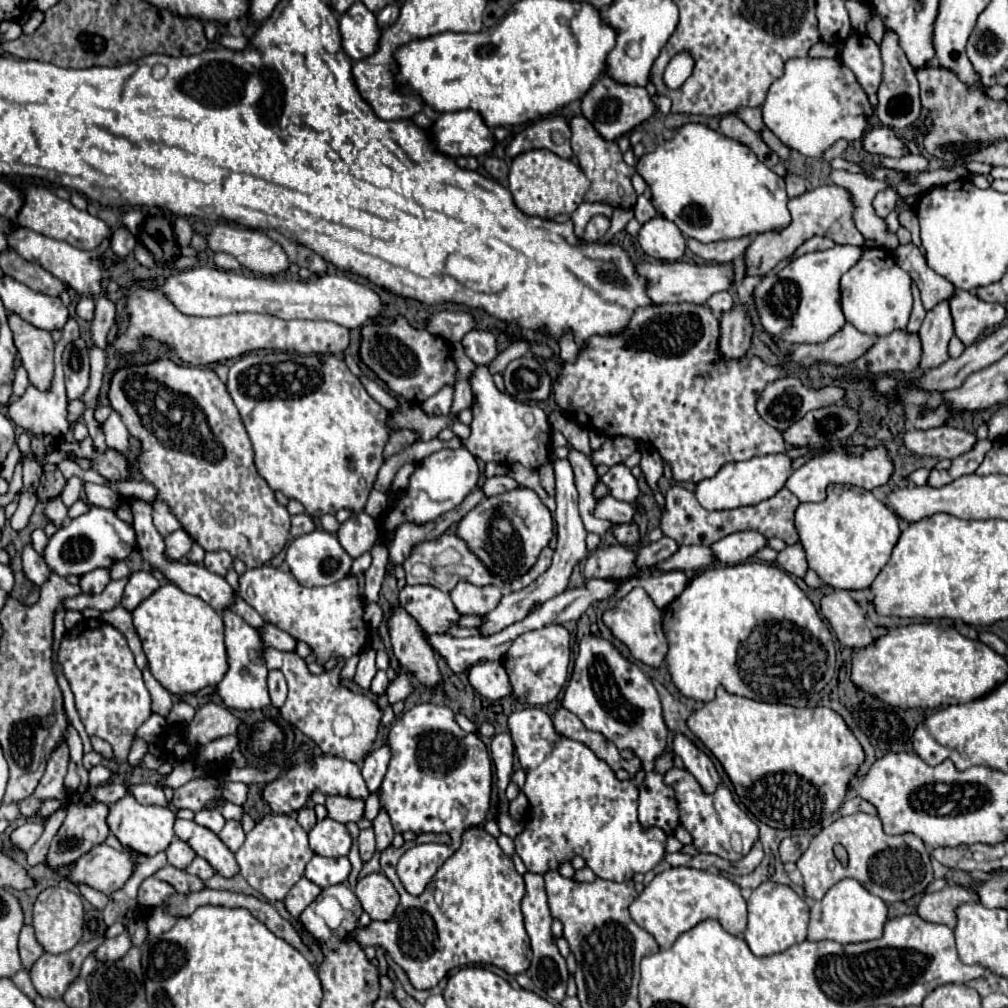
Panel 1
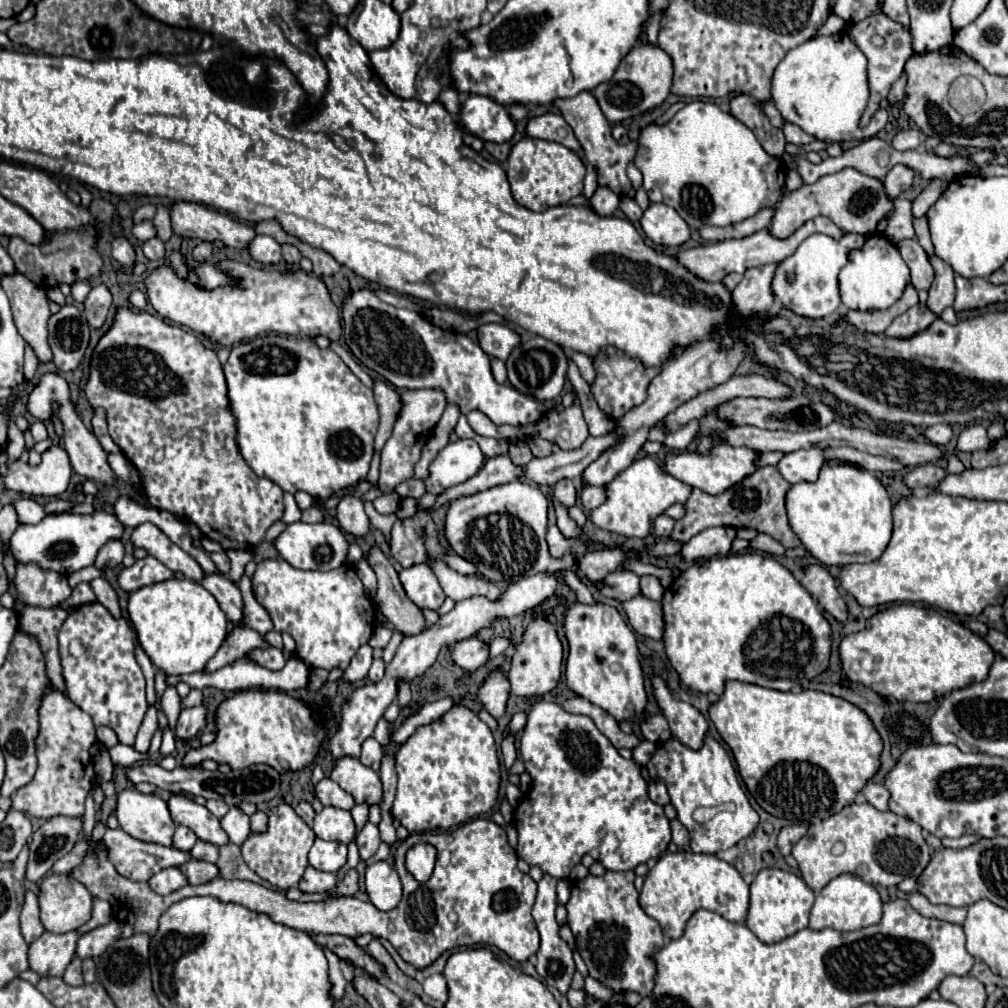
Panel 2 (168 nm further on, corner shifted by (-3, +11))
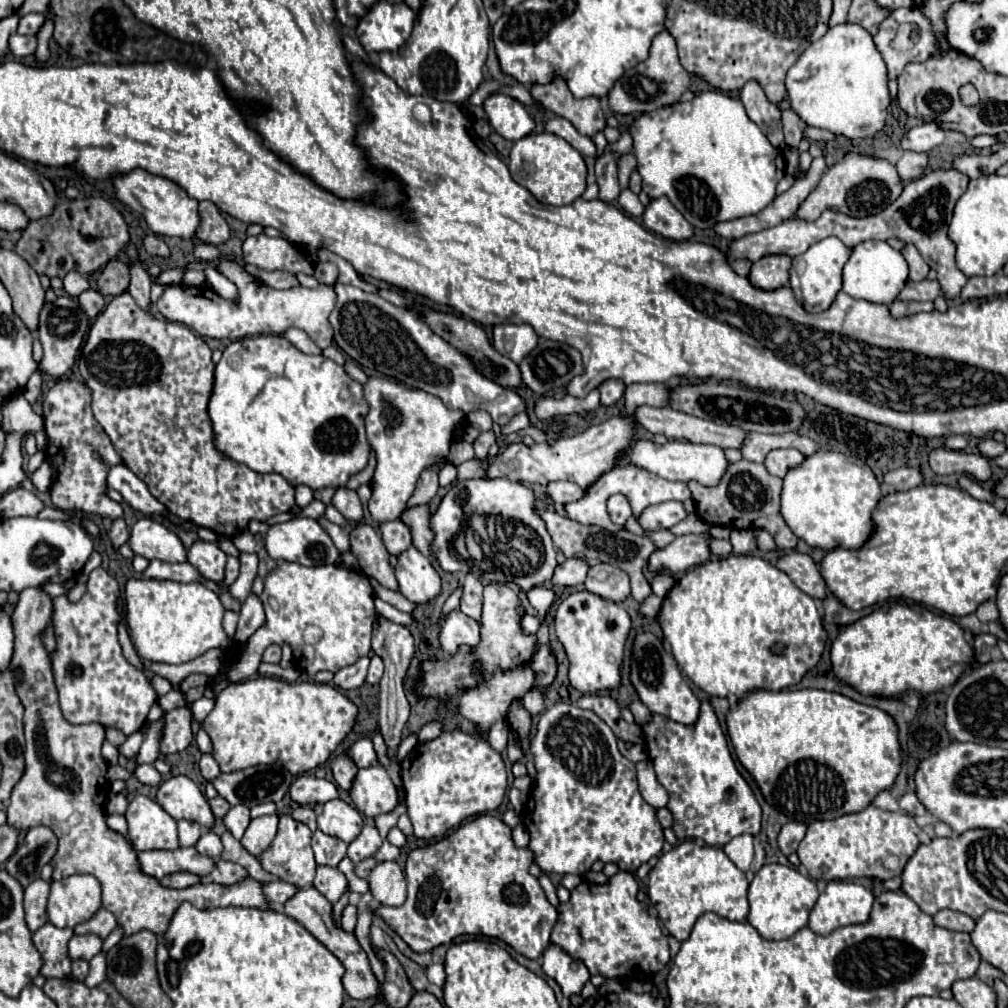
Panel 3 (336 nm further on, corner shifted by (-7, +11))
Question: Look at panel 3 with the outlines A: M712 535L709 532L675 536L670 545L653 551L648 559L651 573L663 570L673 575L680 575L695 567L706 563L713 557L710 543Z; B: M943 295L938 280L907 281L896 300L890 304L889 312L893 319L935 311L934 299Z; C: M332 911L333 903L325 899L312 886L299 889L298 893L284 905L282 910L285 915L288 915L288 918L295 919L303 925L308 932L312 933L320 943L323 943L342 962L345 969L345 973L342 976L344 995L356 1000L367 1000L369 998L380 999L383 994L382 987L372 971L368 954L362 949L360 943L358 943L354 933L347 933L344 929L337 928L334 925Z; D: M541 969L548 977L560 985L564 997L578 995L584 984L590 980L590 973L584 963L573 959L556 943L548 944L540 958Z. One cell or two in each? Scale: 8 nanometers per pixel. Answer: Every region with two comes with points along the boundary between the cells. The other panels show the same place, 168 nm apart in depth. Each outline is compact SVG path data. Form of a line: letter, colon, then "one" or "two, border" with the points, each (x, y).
A: one
B: two, border (897, 299), (901, 301), (932, 301)
C: one
D: one

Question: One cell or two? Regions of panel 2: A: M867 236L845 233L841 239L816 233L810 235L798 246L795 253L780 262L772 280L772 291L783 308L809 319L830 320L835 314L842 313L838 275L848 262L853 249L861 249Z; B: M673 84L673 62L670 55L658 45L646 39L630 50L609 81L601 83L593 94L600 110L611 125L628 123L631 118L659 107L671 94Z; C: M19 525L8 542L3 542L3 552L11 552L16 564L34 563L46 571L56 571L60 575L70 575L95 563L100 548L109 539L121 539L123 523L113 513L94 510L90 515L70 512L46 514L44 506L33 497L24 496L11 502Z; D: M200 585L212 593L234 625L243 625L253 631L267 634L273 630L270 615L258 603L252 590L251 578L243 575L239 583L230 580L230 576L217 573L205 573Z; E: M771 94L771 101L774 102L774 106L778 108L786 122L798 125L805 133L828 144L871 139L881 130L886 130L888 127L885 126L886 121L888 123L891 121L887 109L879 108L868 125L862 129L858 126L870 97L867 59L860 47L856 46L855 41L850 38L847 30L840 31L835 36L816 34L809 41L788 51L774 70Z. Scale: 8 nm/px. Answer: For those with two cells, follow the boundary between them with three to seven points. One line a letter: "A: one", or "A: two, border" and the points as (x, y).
A: one
B: one
C: two, border (47, 514), (38, 522), (19, 523)
D: two, border (237, 584), (242, 599), (241, 622), (243, 624)
E: one

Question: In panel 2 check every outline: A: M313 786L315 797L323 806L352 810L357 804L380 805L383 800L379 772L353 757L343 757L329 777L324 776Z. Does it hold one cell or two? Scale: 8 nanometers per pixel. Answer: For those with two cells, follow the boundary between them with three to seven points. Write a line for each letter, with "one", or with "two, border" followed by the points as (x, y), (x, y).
A: two, border (328, 777), (343, 788), (356, 804)

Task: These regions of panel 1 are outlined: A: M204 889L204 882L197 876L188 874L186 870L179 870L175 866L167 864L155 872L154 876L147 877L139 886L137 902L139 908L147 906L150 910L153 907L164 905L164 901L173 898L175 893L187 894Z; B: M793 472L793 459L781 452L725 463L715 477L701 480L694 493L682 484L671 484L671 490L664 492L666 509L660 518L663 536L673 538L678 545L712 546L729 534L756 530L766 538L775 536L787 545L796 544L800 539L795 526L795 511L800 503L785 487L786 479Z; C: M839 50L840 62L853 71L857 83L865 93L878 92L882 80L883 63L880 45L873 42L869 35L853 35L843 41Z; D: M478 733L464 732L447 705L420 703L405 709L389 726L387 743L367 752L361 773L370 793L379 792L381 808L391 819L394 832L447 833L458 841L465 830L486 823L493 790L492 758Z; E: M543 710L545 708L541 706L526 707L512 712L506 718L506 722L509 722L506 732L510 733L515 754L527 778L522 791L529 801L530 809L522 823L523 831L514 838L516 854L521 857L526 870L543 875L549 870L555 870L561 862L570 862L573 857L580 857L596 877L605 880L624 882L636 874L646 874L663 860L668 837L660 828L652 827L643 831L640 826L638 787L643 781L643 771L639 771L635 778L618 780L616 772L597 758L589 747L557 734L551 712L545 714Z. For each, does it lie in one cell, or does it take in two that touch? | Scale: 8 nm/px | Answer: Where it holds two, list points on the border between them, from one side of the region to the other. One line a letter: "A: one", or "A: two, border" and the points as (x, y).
A: two, border (153, 876), (166, 881), (176, 892)
B: two, border (785, 488), (782, 487), (755, 505), (714, 510), (703, 506), (694, 496), (694, 492)
C: one
D: two, border (386, 744), (390, 751), (390, 757), (386, 773), (378, 791)
E: one

